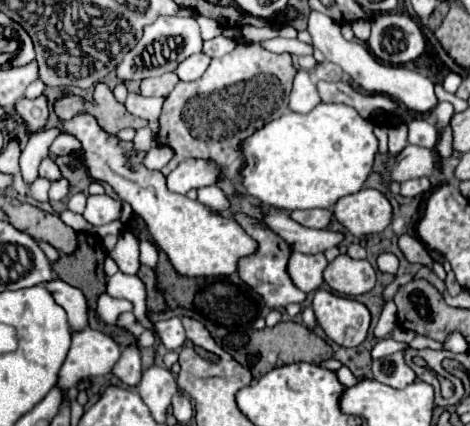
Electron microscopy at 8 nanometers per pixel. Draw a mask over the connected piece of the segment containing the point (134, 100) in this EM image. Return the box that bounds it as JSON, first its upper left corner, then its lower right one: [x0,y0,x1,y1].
[126,94,164,134]

